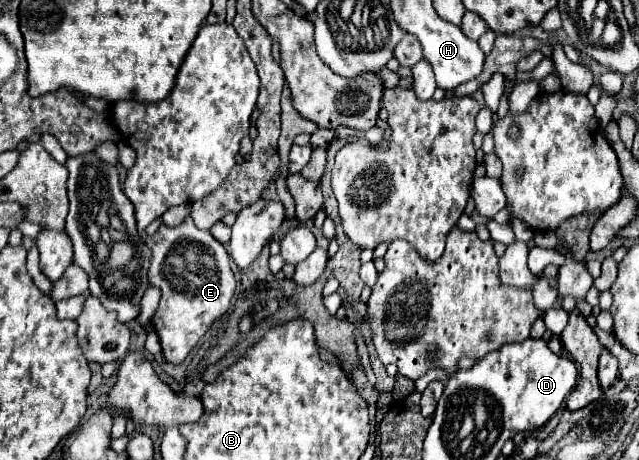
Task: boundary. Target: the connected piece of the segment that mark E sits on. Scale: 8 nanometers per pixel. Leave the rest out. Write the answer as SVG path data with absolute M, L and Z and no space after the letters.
M191 217L179 227L161 229L145 237L145 245L151 251L149 259L149 283L161 289L161 301L151 325L161 341L165 361L177 365L183 363L199 339L231 309L235 293L235 275L231 271L231 257L225 247L209 233L195 229Z

